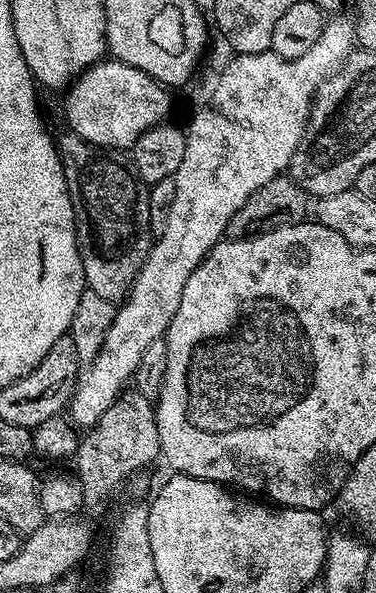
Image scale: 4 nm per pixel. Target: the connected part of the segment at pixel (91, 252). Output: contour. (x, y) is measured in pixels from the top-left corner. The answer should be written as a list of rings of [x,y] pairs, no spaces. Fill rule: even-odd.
[[[72,133],[58,138],[56,145],[73,206],[86,288],[99,297],[124,300],[155,239],[149,231],[146,184],[133,170],[130,156],[120,150],[96,147]]]

